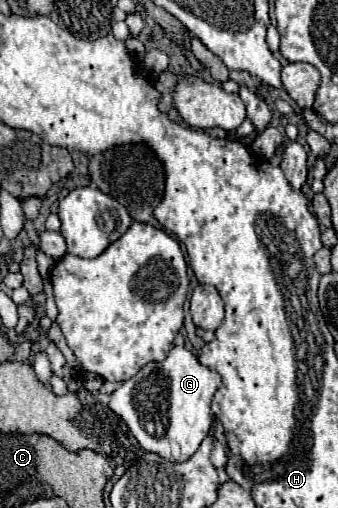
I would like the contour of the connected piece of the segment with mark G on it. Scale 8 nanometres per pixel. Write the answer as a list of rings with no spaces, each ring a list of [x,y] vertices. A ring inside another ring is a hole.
[[[173,347],[165,361],[153,361],[145,365],[137,375],[123,381],[121,387],[111,393],[109,409],[127,423],[129,431],[145,451],[153,451],[169,461],[187,461],[211,429],[211,399],[219,385],[221,375],[199,363],[193,351],[189,351],[187,347]],[[165,391],[169,391],[167,415]]]

